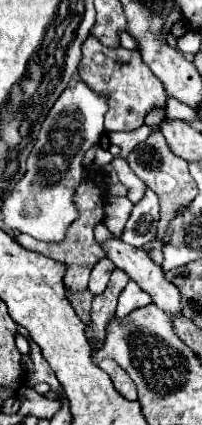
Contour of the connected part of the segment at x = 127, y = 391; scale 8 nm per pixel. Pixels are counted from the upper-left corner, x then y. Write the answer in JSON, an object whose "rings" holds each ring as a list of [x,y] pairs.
{"rings":[[[102,359],[102,361],[98,363],[98,367],[104,369],[104,371],[110,375],[110,379],[112,379],[116,391],[118,391],[124,399],[136,401],[136,387],[134,387],[134,381],[130,379],[130,375],[126,375],[126,371],[124,371],[118,363],[114,363],[112,359]]]}

